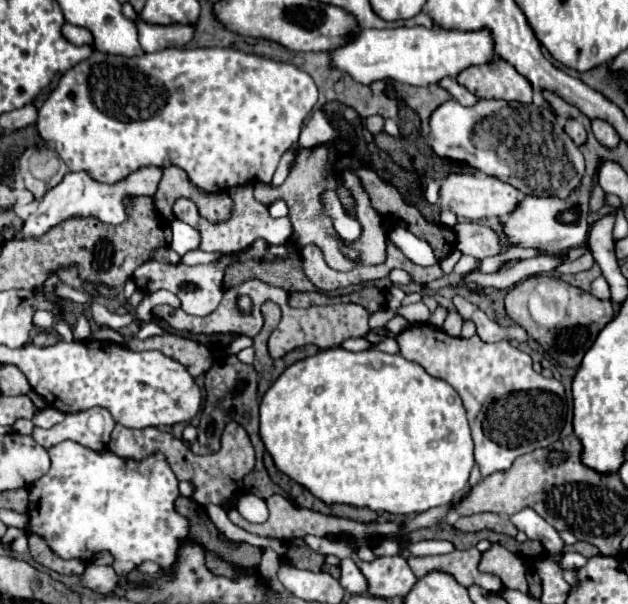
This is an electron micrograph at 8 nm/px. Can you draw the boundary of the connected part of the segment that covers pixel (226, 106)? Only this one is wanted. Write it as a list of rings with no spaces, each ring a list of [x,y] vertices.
[[[168,48],[168,50],[160,50],[160,52],[152,52],[152,54],[144,52],[142,56],[132,56],[132,58],[104,54],[100,50],[94,50],[90,58],[76,64],[60,78],[58,86],[50,92],[50,96],[46,98],[46,102],[40,108],[36,128],[38,128],[38,134],[42,140],[54,140],[54,148],[58,150],[60,158],[66,162],[70,172],[84,170],[86,174],[92,174],[92,178],[96,178],[96,182],[116,184],[116,182],[122,182],[124,178],[128,178],[128,174],[132,174],[144,166],[160,166],[160,168],[178,166],[188,174],[188,178],[194,186],[198,186],[200,190],[204,190],[208,194],[218,194],[220,190],[232,190],[232,188],[244,186],[248,182],[270,184],[282,154],[298,140],[304,118],[314,108],[316,100],[318,100],[318,88],[312,82],[312,78],[308,74],[304,74],[304,70],[300,70],[292,64],[274,62],[274,60],[246,54],[246,52],[240,52],[234,48],[200,48],[200,50]]]

